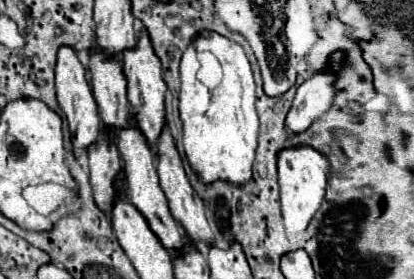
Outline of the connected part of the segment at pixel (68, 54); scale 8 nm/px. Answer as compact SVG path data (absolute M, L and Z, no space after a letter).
M61 46L57 52L57 68L55 68L55 86L57 86L57 100L61 110L67 116L69 130L73 136L73 146L75 146L75 156L81 156L95 138L99 138L101 130L101 116L99 116L99 106L93 98L91 86L85 78L85 68L77 58L77 52L71 46Z

